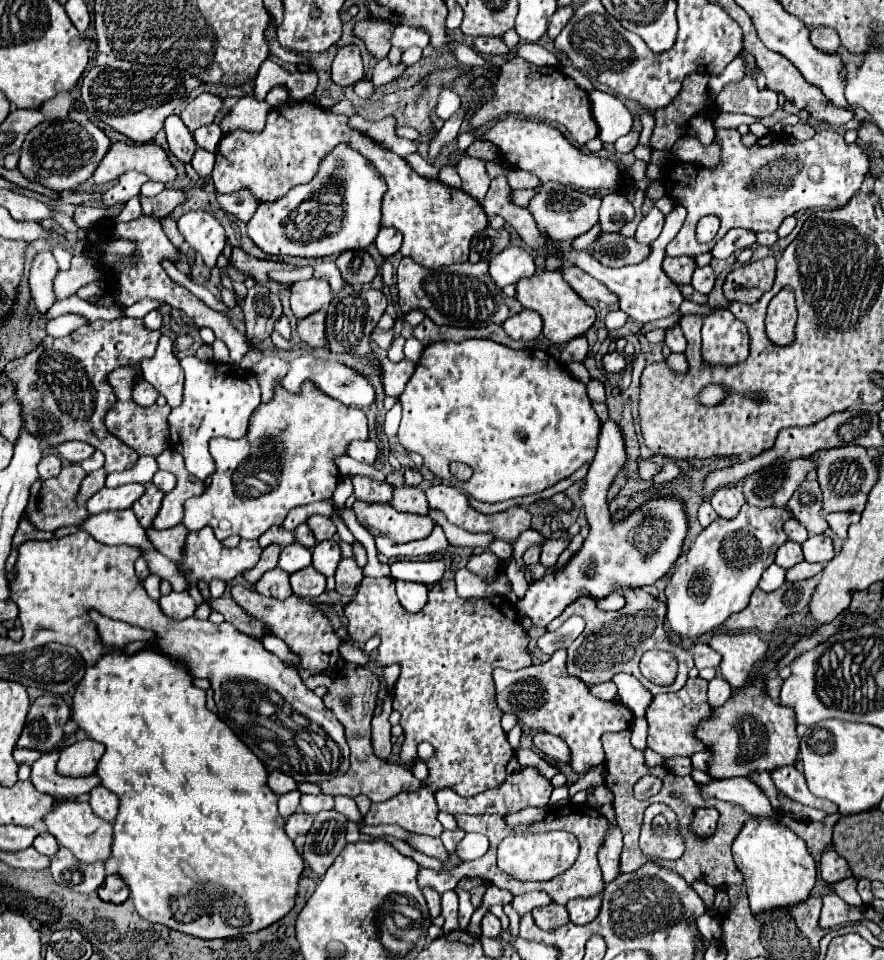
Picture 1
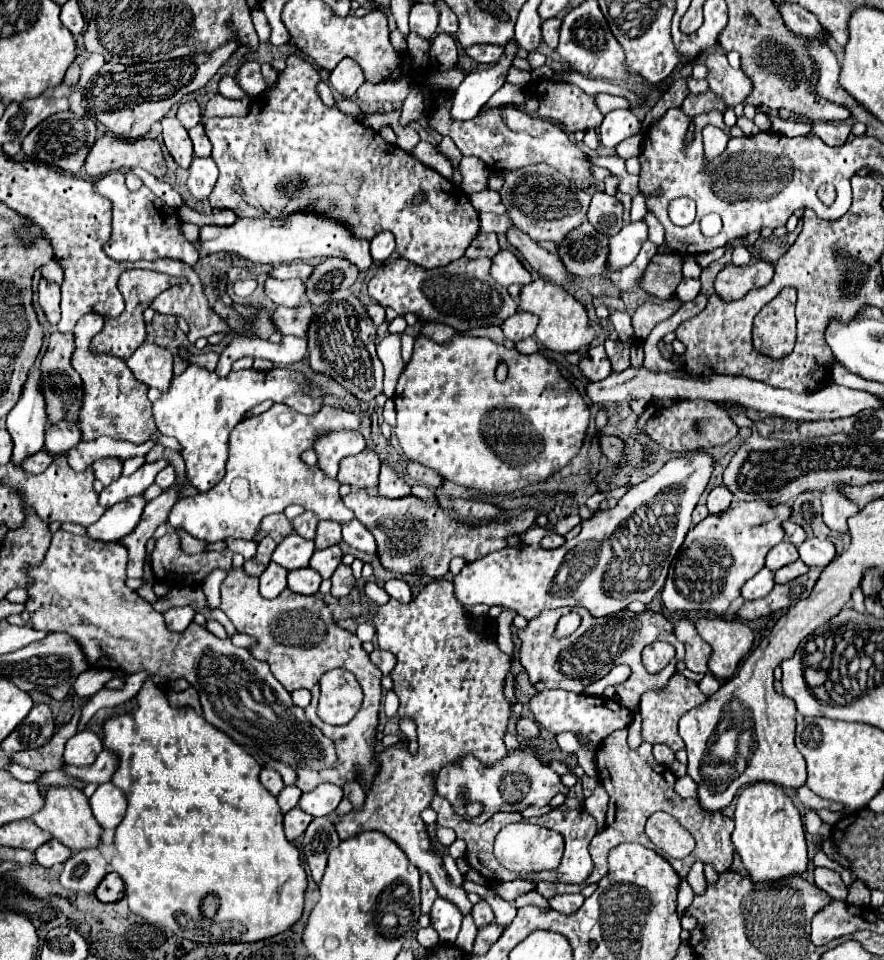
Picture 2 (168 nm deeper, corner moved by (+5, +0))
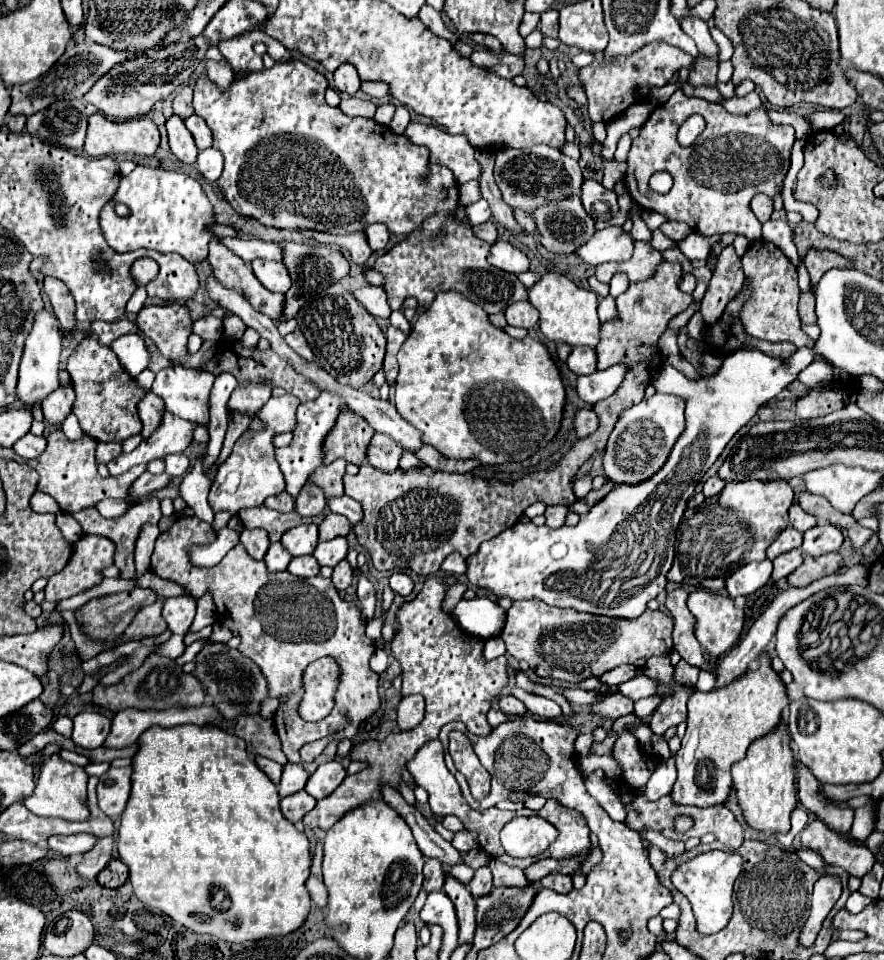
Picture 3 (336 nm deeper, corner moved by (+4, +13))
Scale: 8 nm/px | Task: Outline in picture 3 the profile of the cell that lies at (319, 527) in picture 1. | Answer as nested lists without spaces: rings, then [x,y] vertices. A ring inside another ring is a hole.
[[[328,512],[328,516],[318,528],[320,528],[320,540],[332,540],[338,536],[346,536],[352,530],[350,522],[344,516],[332,514],[332,512]]]

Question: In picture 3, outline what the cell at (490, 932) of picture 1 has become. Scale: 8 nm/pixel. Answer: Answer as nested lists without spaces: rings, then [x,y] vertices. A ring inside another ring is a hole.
[[[480,866],[476,872],[474,872],[474,878],[470,880],[468,884],[468,890],[474,898],[478,896],[484,896],[492,890],[492,872],[488,866]]]

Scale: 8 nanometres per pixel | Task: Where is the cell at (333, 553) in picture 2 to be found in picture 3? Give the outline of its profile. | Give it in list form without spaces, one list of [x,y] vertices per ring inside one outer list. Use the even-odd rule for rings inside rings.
[[[334,538],[334,540],[326,540],[326,542],[318,542],[316,550],[314,550],[314,558],[318,560],[320,566],[330,566],[334,568],[338,562],[342,562],[348,554],[348,542],[346,538]]]

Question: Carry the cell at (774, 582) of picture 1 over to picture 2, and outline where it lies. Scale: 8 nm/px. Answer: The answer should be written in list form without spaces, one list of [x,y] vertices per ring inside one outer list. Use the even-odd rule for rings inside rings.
[[[763,567],[753,579],[749,579],[749,581],[743,585],[741,597],[743,597],[743,599],[761,599],[761,597],[767,597],[773,587],[775,587],[773,573],[771,573],[767,567]]]

